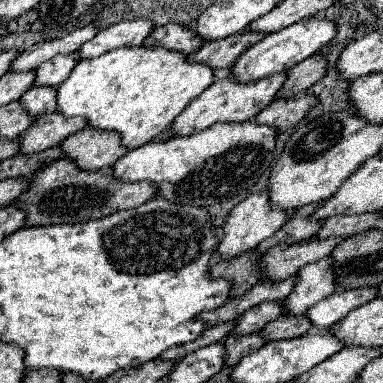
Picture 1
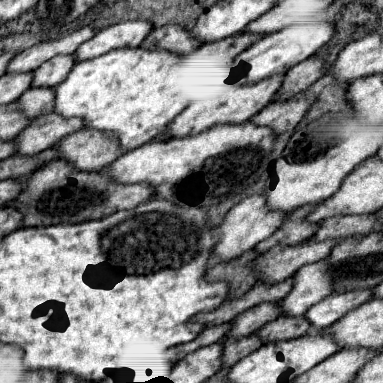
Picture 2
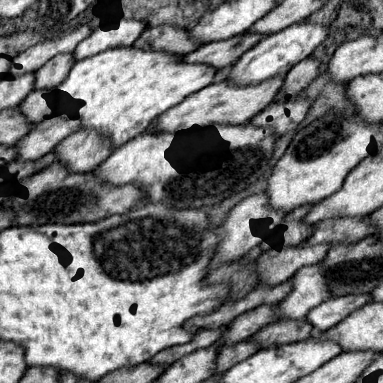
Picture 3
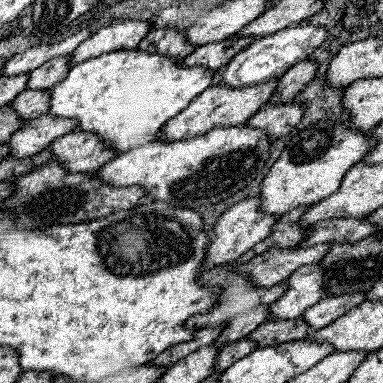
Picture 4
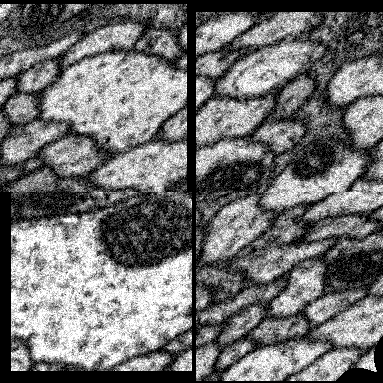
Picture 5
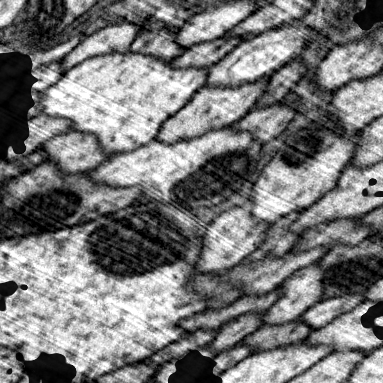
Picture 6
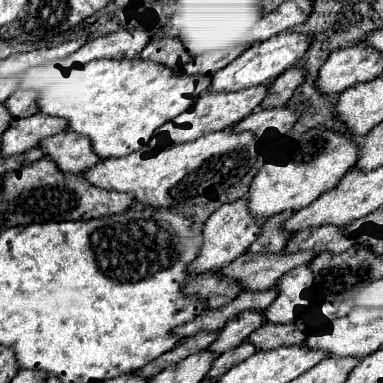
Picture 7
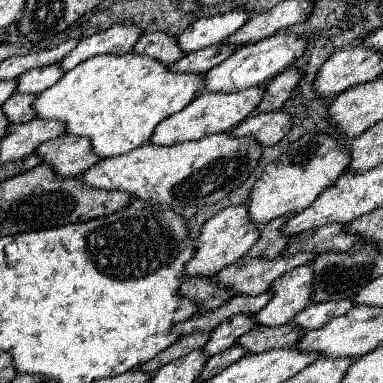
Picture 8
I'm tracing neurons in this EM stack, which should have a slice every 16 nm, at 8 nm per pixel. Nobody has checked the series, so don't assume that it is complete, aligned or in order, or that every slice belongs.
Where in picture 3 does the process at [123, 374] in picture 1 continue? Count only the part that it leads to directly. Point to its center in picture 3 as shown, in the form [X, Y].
[127, 381]

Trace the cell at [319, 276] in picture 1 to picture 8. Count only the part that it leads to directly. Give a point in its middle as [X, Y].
[289, 295]

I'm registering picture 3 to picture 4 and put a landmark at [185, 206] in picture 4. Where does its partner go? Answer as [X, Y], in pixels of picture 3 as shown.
[184, 207]

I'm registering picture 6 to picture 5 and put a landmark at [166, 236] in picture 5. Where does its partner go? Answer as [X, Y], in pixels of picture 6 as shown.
[159, 245]

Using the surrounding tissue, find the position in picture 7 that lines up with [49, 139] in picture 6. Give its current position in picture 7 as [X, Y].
[50, 137]

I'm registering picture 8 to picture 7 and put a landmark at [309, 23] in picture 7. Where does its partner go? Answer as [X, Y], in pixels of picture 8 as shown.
[311, 21]

